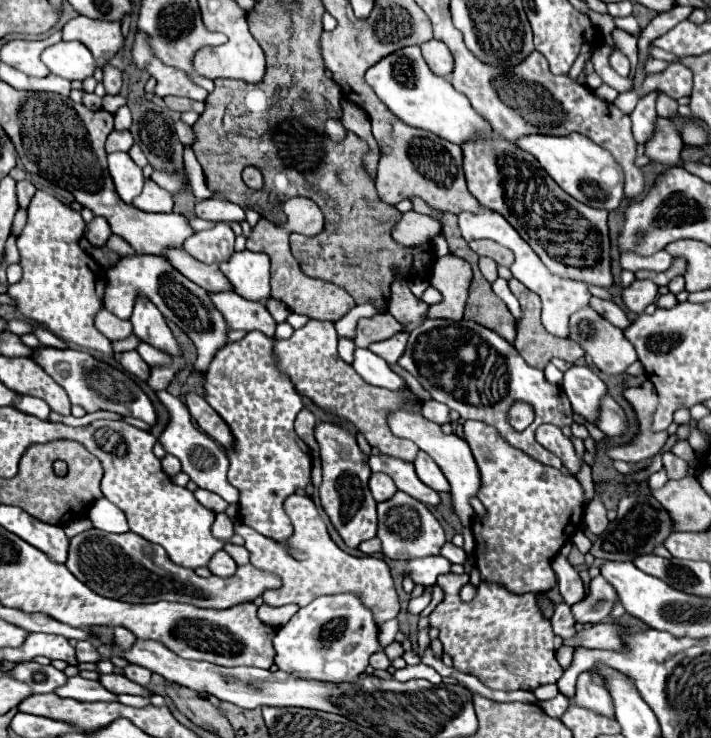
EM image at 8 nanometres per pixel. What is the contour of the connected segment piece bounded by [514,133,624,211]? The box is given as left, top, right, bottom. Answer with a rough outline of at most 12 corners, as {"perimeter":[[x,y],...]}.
{"perimeter":[[586,135],[514,141],[576,201],[614,211],[624,175]]}

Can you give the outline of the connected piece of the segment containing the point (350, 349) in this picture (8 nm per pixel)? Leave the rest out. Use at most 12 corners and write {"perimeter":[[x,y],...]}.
{"perimeter":[[338,339],[338,353],[344,361],[352,361],[354,341]]}

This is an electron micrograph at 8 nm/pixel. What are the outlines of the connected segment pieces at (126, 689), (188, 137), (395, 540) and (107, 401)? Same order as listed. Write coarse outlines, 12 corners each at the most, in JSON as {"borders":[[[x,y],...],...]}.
{"borders":[[[118,673],[100,675],[100,683],[116,693],[148,697],[148,689]],[[176,123],[182,145],[192,145],[194,133],[186,123]],[[404,491],[378,503],[388,559],[438,555],[444,531]],[[38,345],[36,361],[88,413],[152,425],[154,407],[126,373],[86,351]]]}

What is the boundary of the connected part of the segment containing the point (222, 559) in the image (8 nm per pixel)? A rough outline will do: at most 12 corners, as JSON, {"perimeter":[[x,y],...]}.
{"perimeter":[[218,551],[208,567],[214,575],[232,577],[238,565]]}

